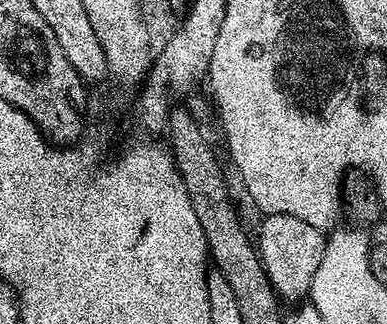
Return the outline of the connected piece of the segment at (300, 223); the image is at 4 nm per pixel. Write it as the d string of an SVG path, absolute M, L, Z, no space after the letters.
M267 214L260 220L261 227L258 228L257 234L255 230L257 255L261 258L278 299L286 303L293 302L289 304L308 299L315 272L319 272L319 260L323 260L326 235L319 228L307 224L307 220L299 220L299 216Z

